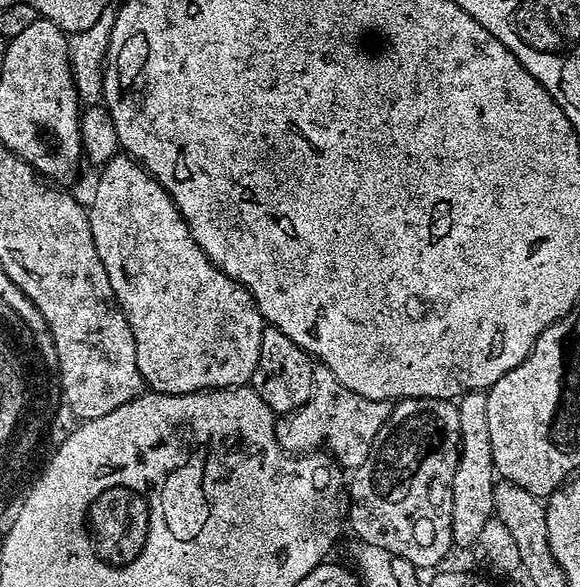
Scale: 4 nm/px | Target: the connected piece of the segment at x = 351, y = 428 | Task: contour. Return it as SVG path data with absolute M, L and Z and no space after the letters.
M318 364L313 371L313 390L307 403L303 403L303 407L299 407L294 413L278 416L273 422L273 430L279 447L286 453L290 455L316 453L324 446L342 470L352 471L358 469L364 461L369 460L369 452L373 450L373 440L387 423L390 408L390 402L367 399L363 395L351 391L351 387L343 387L343 383L339 383L339 379L335 379L335 375L331 375L329 368Z

